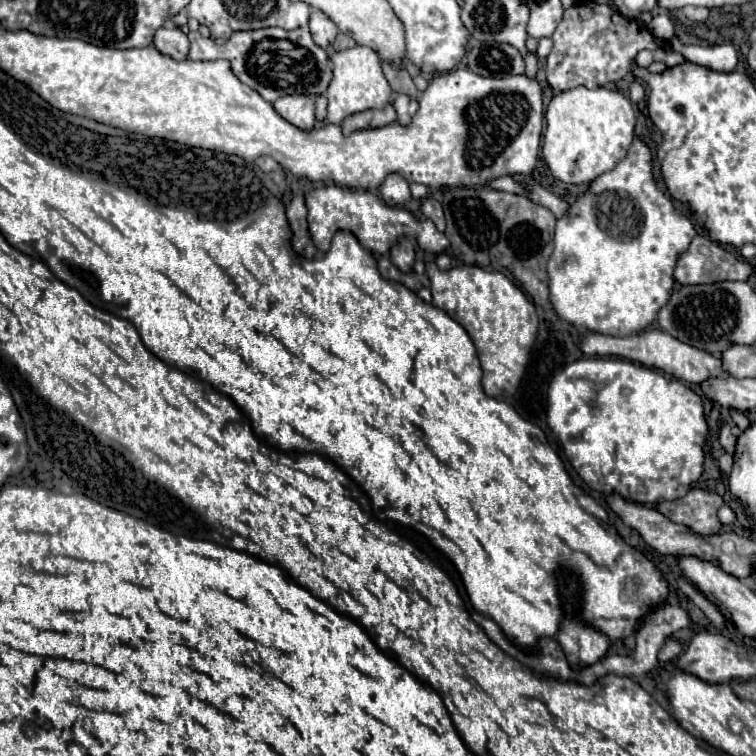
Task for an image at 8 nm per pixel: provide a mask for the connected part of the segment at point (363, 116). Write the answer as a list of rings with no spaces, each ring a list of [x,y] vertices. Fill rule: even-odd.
[[[386,105],[384,109],[368,109],[368,111],[346,117],[342,121],[342,131],[344,131],[344,135],[350,135],[350,133],[362,131],[362,129],[386,127],[386,125],[392,125],[394,121],[396,121],[396,111],[392,109],[392,105]]]

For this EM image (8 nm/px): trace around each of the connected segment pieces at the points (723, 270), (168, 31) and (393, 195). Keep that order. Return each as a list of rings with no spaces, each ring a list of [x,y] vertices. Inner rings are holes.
[[[696,235],[690,247],[678,257],[674,279],[682,285],[700,285],[712,281],[746,281],[752,265],[738,261],[716,241]]]
[[[160,27],[154,35],[154,47],[166,57],[184,61],[188,59],[190,41],[178,27]]]
[[[390,173],[380,185],[380,195],[388,207],[402,207],[410,201],[408,181],[398,173]]]

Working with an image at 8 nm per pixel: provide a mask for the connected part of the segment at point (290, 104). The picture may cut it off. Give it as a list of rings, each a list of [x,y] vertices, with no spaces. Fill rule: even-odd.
[[[280,97],[274,101],[274,109],[302,131],[312,131],[316,125],[314,101],[310,97]]]

